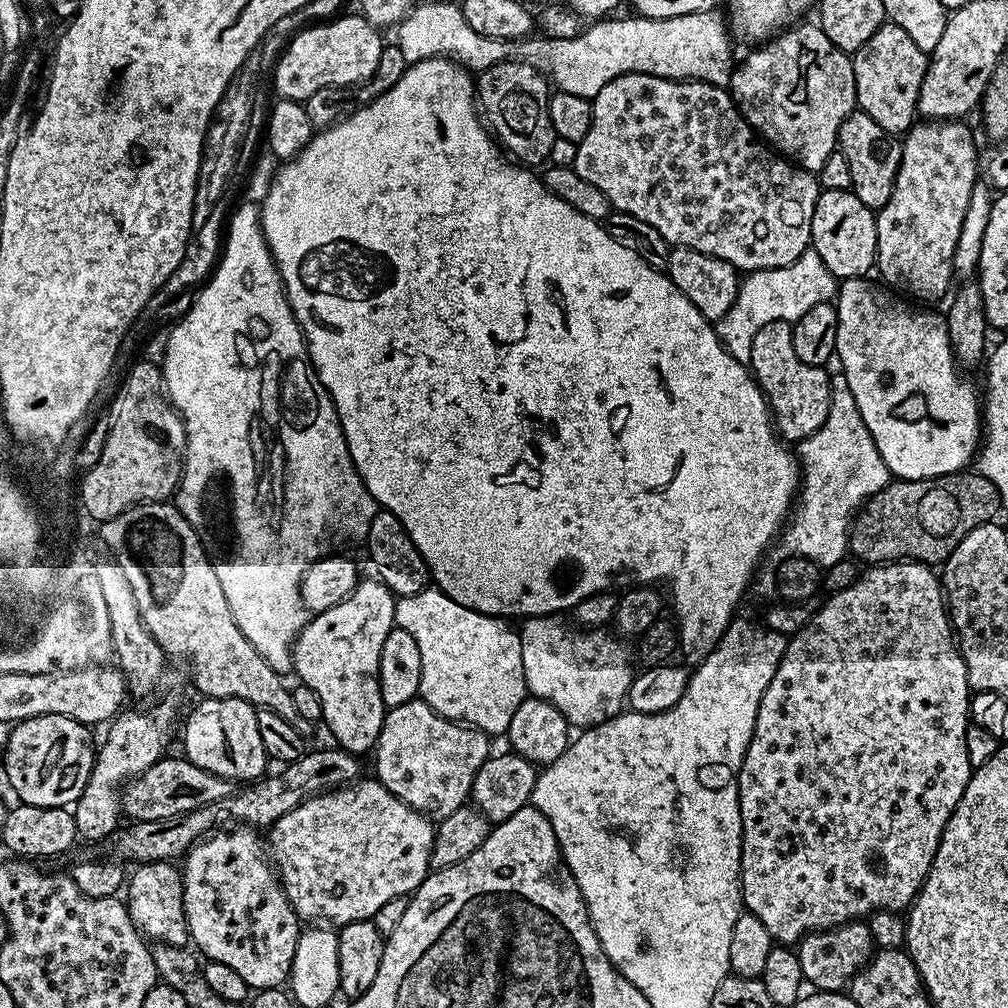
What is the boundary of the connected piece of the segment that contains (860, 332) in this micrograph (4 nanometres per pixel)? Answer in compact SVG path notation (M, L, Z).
M853 278L845 280L839 285L834 297L836 313L838 314L838 342L836 343L836 356L842 367L842 375L850 386L850 394L854 394L854 402L862 414L862 422L866 430L870 430L874 446L878 446L878 454L887 466L893 477L902 480L932 480L936 476L951 476L953 472L967 469L973 463L978 449L982 443L982 396L976 393L976 388L967 380L956 362L956 355L950 346L948 322L943 315L936 312L923 312L920 308L911 308L907 299L901 298L895 291L881 286L879 283L871 284L868 278Z

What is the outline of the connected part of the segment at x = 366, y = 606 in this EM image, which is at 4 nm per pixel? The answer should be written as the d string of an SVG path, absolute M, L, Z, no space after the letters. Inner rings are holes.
M361 579L338 606L315 613L292 646L292 667L299 683L308 684L322 702L322 720L328 723L339 747L357 754L371 753L382 730L386 711L380 693L380 655L386 634L396 623L397 597L379 579Z

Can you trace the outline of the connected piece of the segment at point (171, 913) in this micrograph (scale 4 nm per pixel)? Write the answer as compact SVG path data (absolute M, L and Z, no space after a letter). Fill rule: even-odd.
M167 860L133 867L126 880L126 903L132 923L145 937L156 942L176 942L186 932L184 922L184 878L181 869Z

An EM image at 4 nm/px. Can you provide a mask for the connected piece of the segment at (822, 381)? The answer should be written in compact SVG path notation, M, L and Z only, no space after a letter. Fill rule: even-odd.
M787 320L770 322L758 330L752 343L750 371L764 392L774 427L781 441L799 442L810 438L826 422L832 401L832 381L827 367L807 364L794 354L792 324Z

